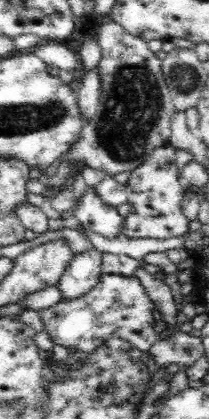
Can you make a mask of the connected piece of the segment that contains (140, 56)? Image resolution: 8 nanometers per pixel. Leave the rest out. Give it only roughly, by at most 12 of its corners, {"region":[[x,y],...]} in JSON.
{"region":[[105,18],[97,111],[60,156],[132,171],[177,110],[160,60]]}

